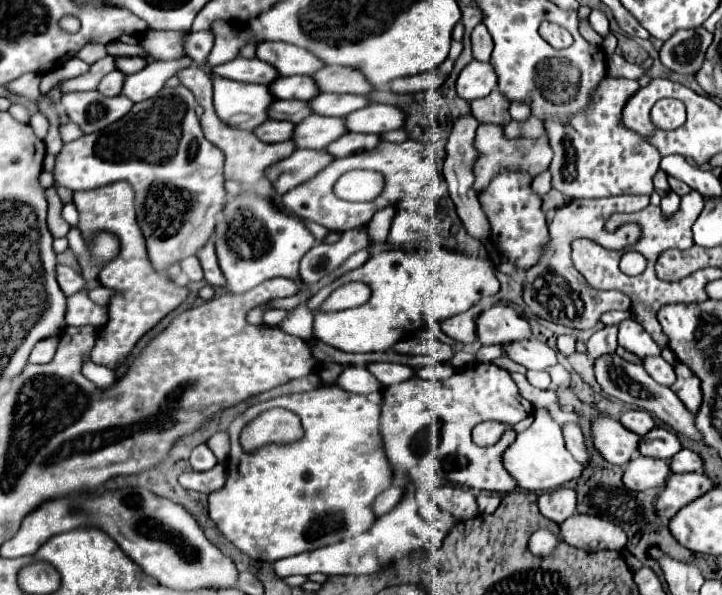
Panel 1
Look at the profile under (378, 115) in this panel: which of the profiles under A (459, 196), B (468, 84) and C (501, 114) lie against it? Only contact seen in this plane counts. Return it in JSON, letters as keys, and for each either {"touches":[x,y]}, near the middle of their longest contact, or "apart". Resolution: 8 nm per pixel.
{"A":"apart","B":"apart","C":"apart"}

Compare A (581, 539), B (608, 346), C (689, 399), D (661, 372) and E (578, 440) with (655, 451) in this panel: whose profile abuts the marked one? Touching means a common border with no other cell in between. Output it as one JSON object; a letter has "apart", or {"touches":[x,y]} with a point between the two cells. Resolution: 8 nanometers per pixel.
{"A":"apart","B":"apart","C":"apart","D":"apart","E":"apart"}

